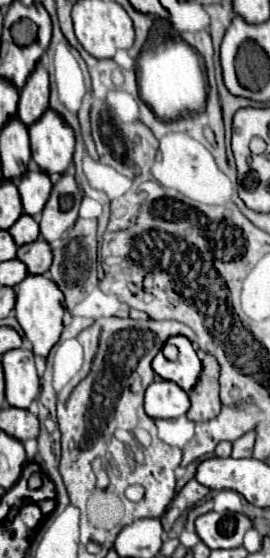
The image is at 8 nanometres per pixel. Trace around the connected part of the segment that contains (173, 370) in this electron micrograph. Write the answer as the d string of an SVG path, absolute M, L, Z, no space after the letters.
M174 335L170 337L166 343L176 345L178 349L178 359L176 361L168 361L164 357L164 353L160 351L154 361L152 361L152 369L156 371L156 375L160 375L162 379L174 381L176 385L180 385L184 391L190 391L190 387L194 387L194 383L198 381L202 363L192 347L192 343L182 337L182 335Z

